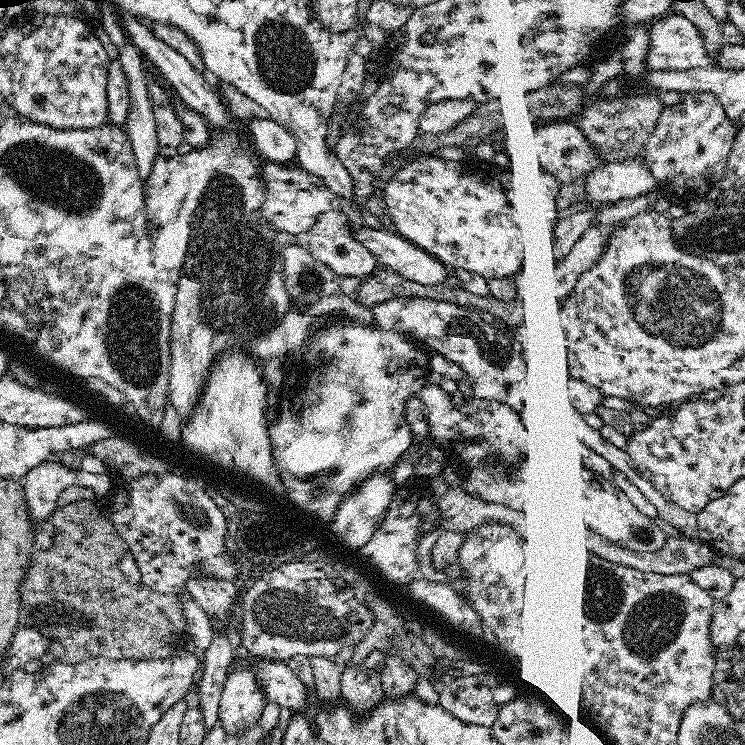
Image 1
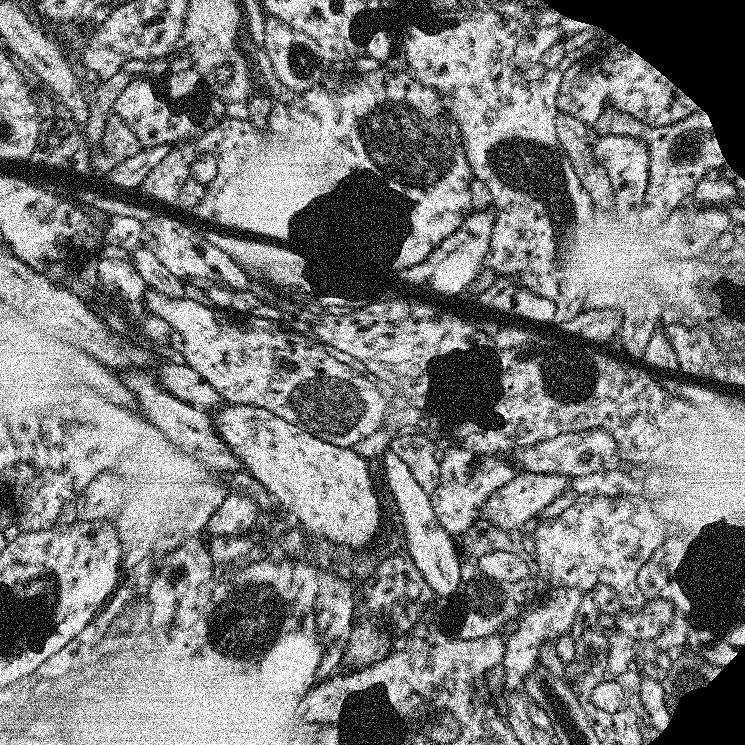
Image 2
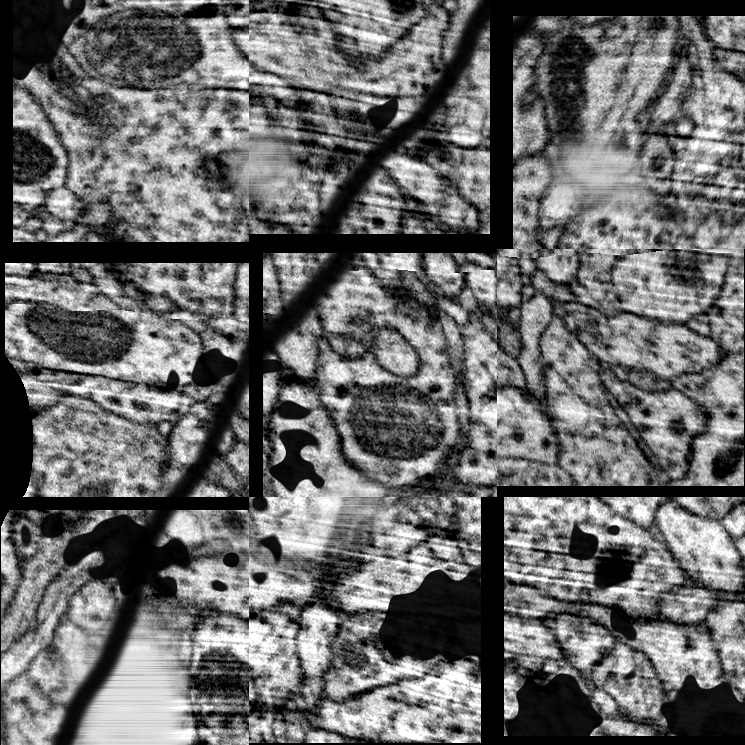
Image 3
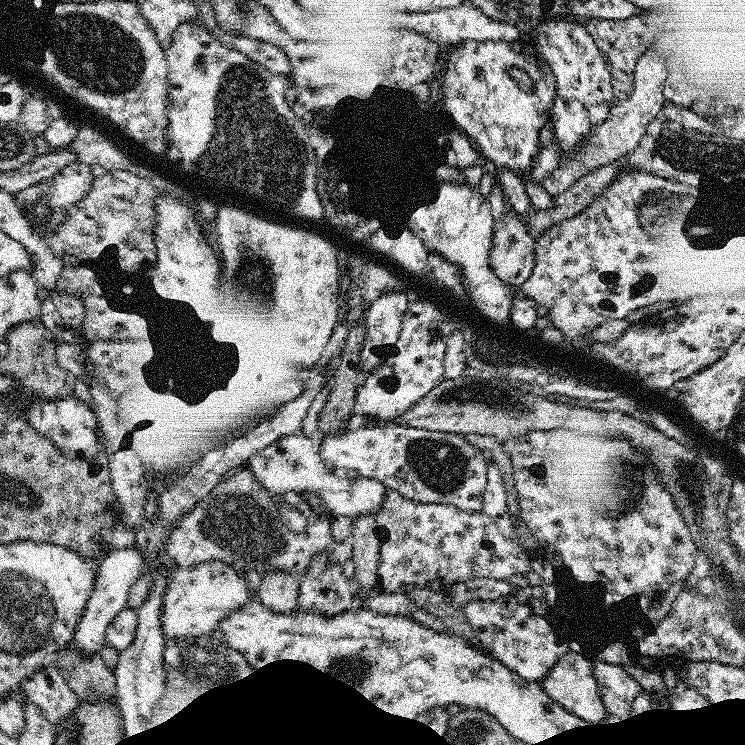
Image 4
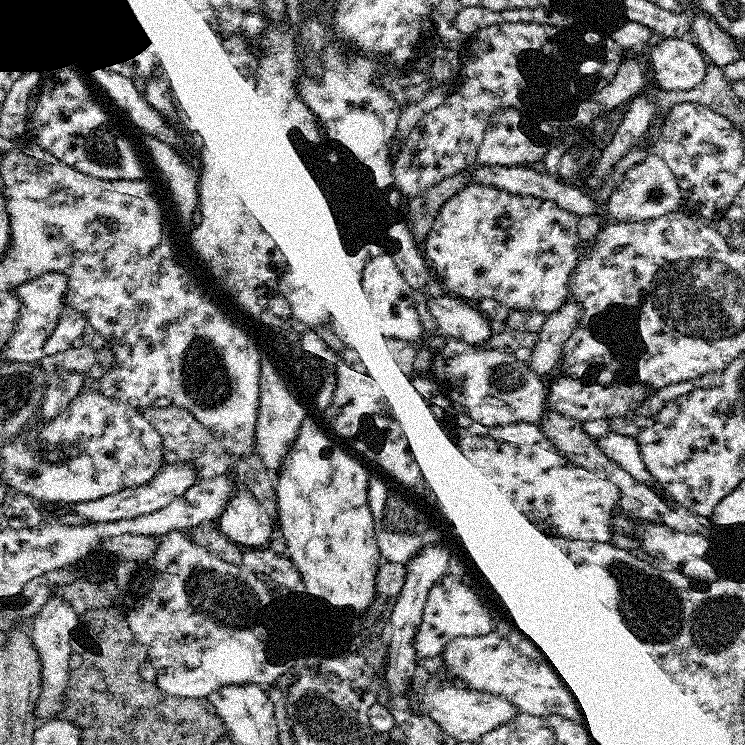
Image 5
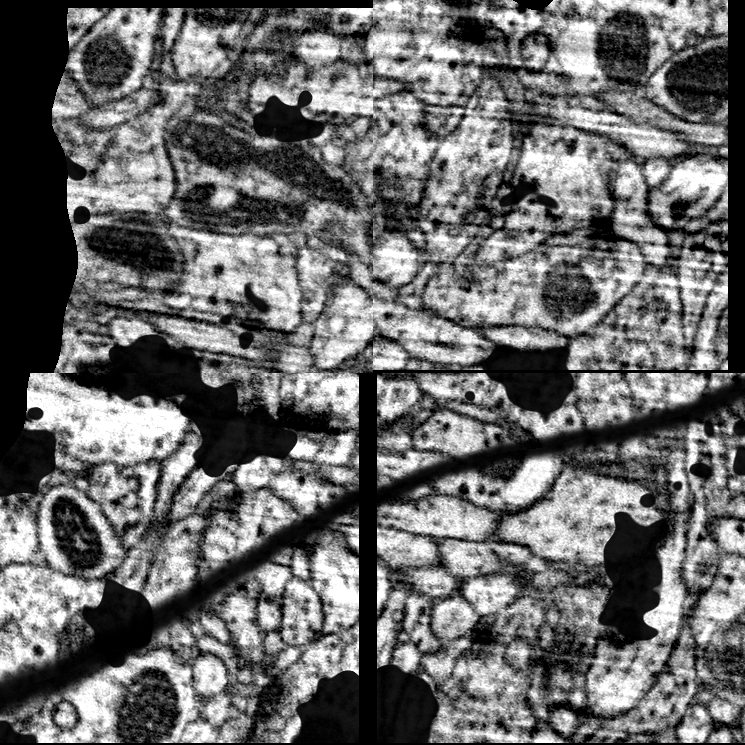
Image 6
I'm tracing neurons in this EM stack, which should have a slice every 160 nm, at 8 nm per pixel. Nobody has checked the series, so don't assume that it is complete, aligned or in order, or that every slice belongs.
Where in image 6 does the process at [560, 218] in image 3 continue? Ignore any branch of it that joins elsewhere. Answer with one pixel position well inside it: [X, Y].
[431, 336]

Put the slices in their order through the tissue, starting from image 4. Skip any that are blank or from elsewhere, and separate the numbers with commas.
4, 1, 5, 2, 3, 6

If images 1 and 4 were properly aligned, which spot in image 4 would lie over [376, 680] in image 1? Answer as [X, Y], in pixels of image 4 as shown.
[343, 610]

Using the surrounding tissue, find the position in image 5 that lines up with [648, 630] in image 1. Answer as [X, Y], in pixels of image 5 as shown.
[711, 641]

